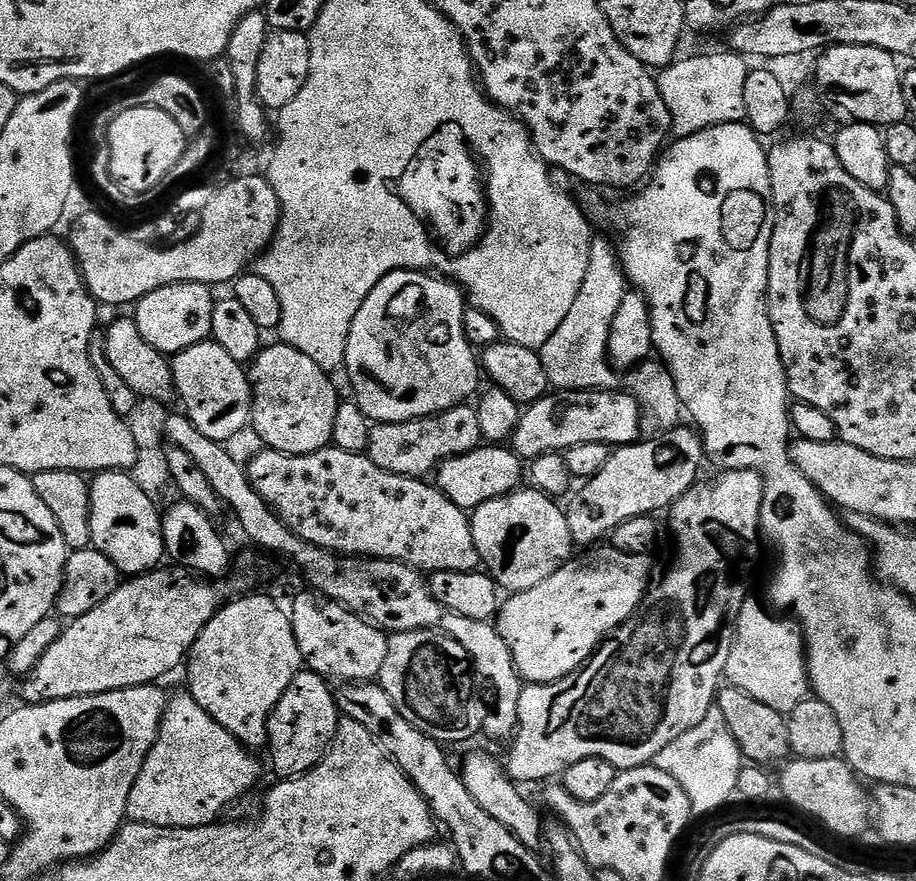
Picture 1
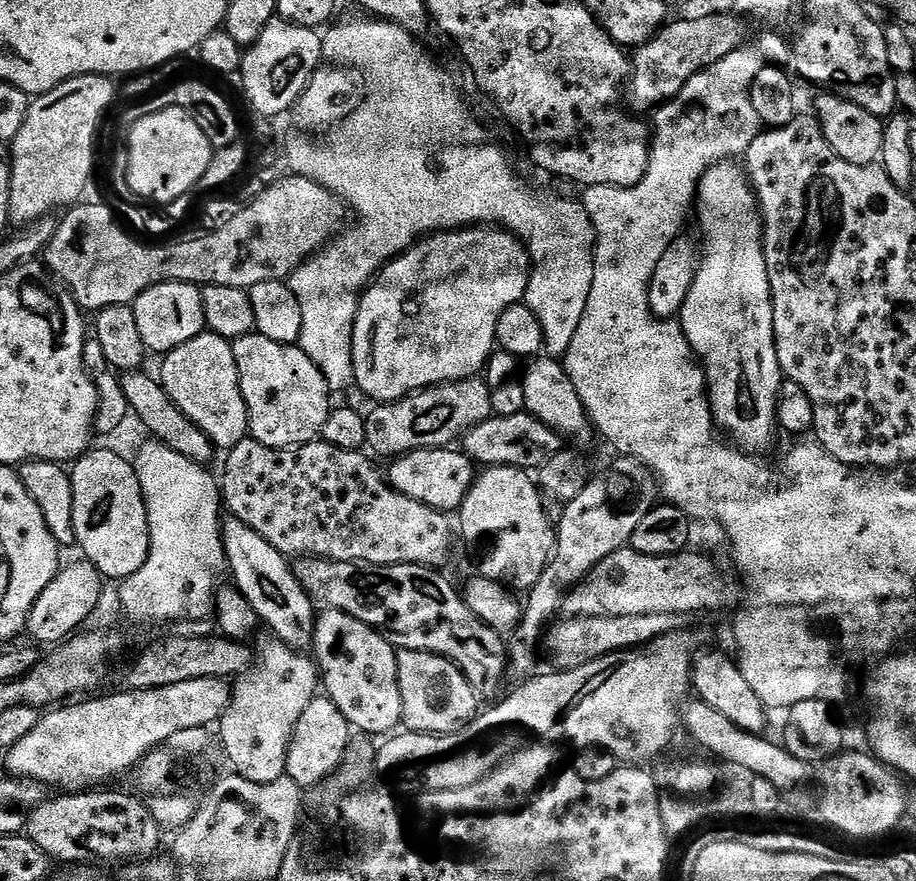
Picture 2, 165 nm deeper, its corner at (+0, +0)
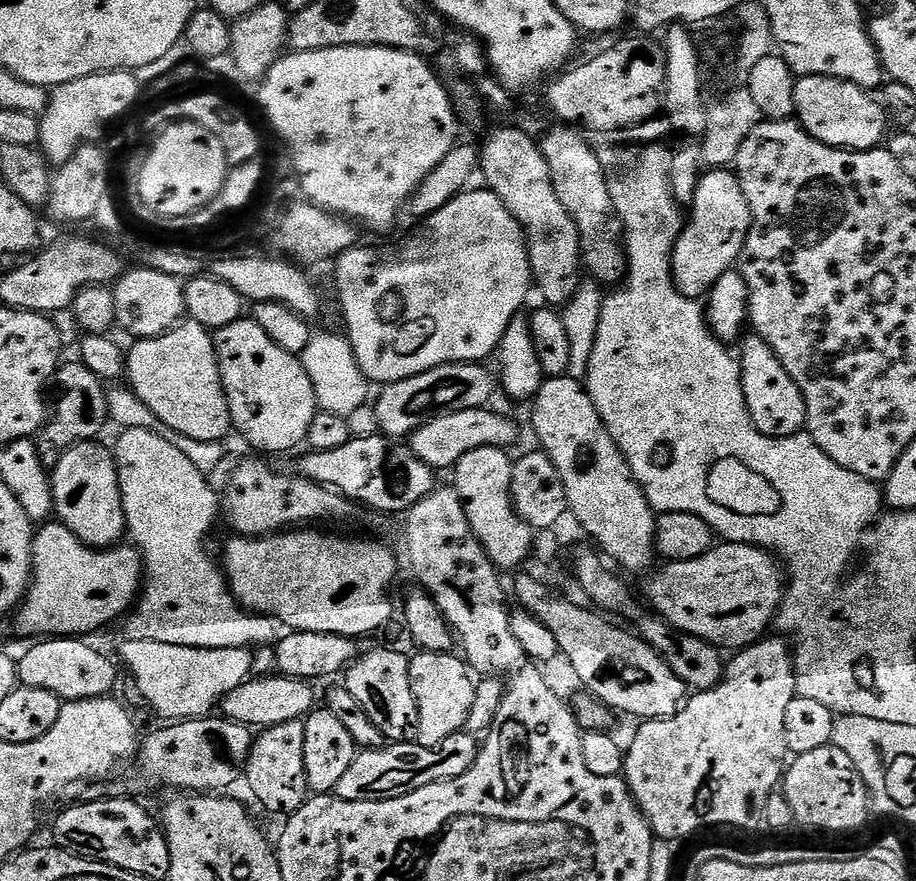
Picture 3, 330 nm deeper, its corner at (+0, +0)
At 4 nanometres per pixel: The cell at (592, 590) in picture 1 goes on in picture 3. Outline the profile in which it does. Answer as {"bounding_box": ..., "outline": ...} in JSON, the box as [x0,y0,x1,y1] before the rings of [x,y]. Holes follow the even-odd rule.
{"bounding_box":[644,542,786,650],"outline":[[[720,542],[698,558],[673,560],[663,566],[665,568],[657,567],[651,573],[653,576],[649,578],[644,592],[652,603],[651,611],[671,628],[694,634],[694,638],[702,638],[721,650],[739,650],[749,648],[767,633],[764,632],[767,628],[773,627],[776,613],[784,600],[786,572],[771,551],[754,548],[751,544]]]}

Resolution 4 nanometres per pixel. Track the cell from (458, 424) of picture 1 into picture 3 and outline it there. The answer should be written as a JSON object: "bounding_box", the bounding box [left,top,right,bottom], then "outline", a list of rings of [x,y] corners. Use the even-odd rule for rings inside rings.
{"bounding_box":[374,363,494,438],"outline":[[[483,363],[475,364],[443,364],[437,368],[426,370],[422,374],[414,374],[414,378],[399,380],[393,384],[385,384],[379,389],[380,397],[375,397],[374,407],[380,432],[389,438],[408,438],[413,432],[418,431],[426,422],[430,422],[436,416],[458,410],[474,410],[485,407],[492,396],[492,384],[494,388],[494,376],[484,369]]]}

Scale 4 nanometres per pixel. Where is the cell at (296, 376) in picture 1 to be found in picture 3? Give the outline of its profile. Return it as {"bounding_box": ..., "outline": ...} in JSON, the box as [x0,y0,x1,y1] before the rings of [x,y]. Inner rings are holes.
{"bounding_box":[214,318,318,454],"outline":[[[241,318],[230,326],[215,329],[214,339],[216,357],[220,359],[224,393],[228,399],[228,409],[235,431],[240,431],[260,454],[288,452],[299,444],[303,445],[308,439],[310,422],[314,422],[318,411],[314,386],[310,382],[310,374],[306,374],[303,359],[282,350],[278,342],[270,342],[270,338],[266,338],[262,331],[262,326],[258,326],[251,318]]]}

